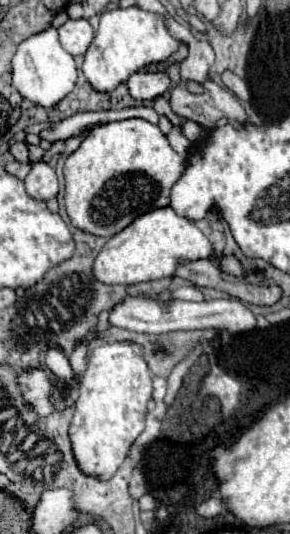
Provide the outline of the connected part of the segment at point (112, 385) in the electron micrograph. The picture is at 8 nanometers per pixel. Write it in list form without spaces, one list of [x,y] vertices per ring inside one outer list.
[[[106,342],[92,350],[70,424],[72,452],[82,474],[110,480],[118,472],[130,446],[144,430],[146,404],[150,398],[152,378],[140,346],[128,342]]]

